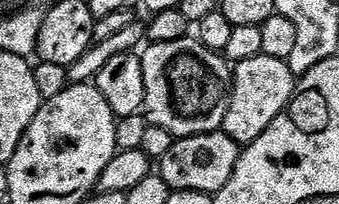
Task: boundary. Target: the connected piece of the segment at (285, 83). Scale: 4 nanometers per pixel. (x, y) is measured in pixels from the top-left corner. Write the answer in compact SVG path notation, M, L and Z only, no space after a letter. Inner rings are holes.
M262 54L255 58L247 58L247 62L239 62L231 72L231 87L225 106L224 132L239 146L248 146L251 142L255 142L255 138L259 138L269 129L271 122L275 122L279 113L288 108L294 91L295 77L286 61Z

